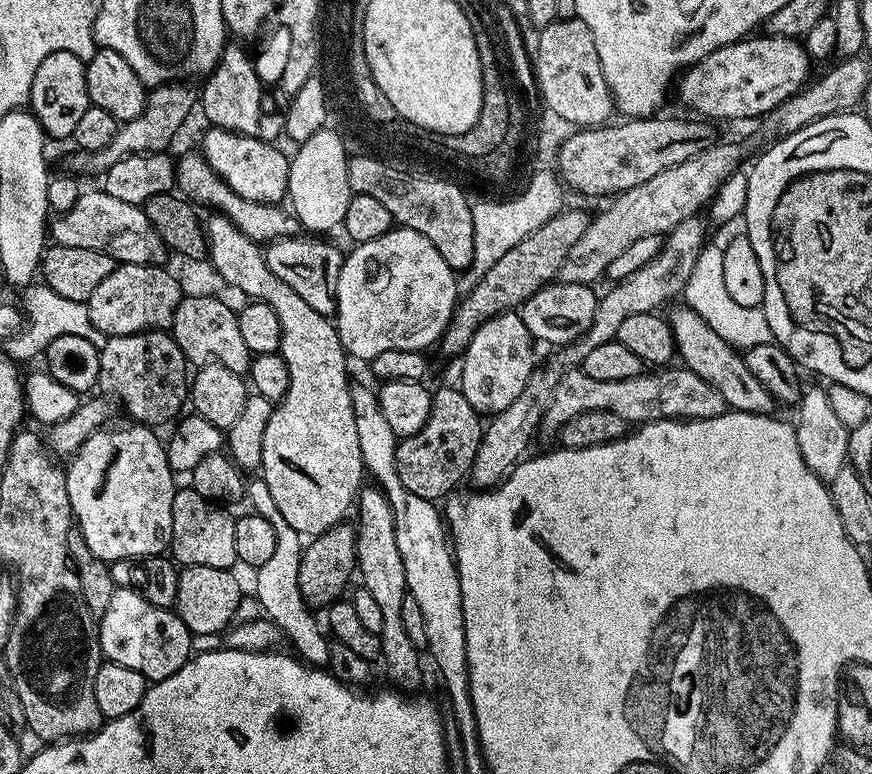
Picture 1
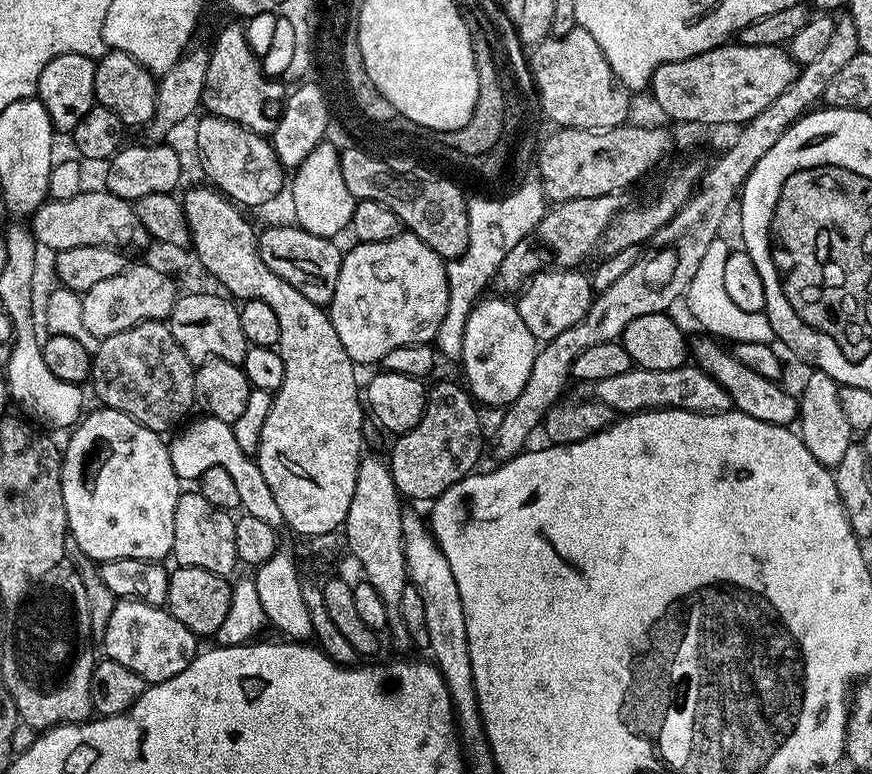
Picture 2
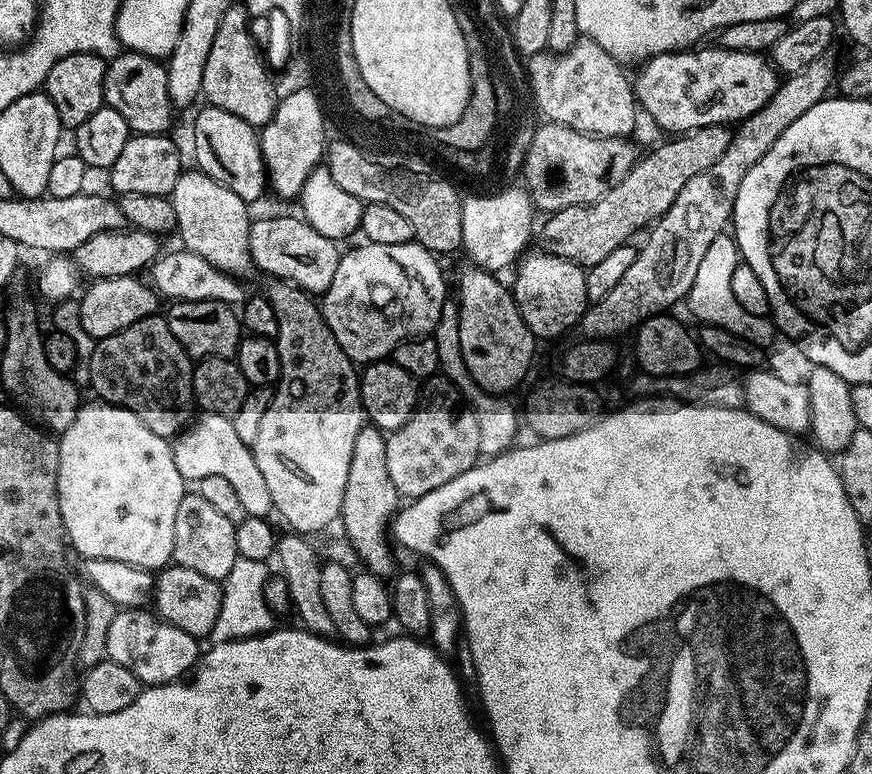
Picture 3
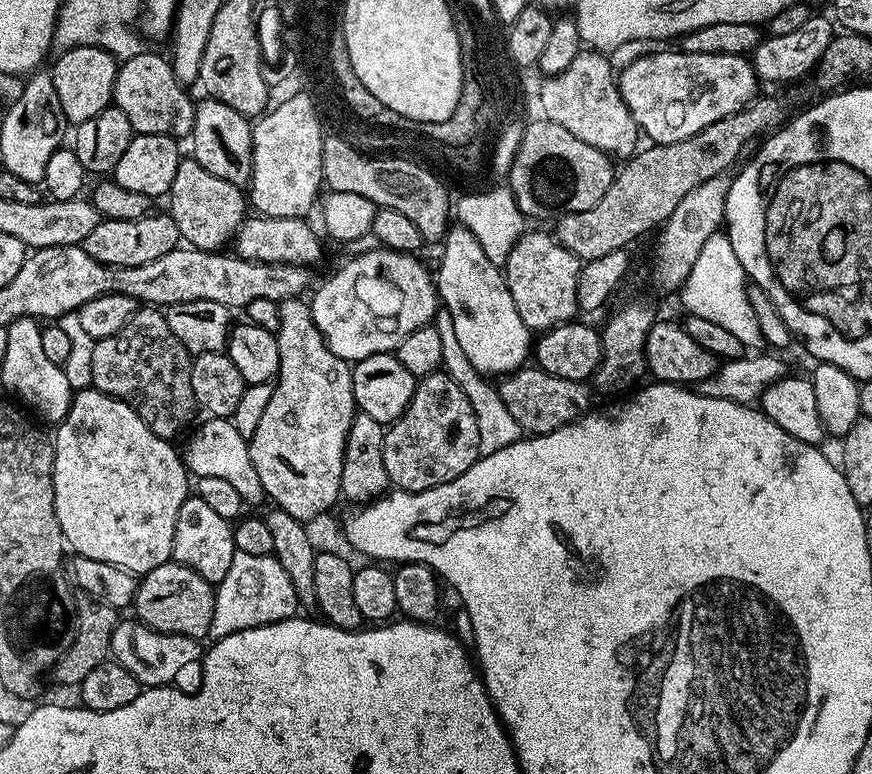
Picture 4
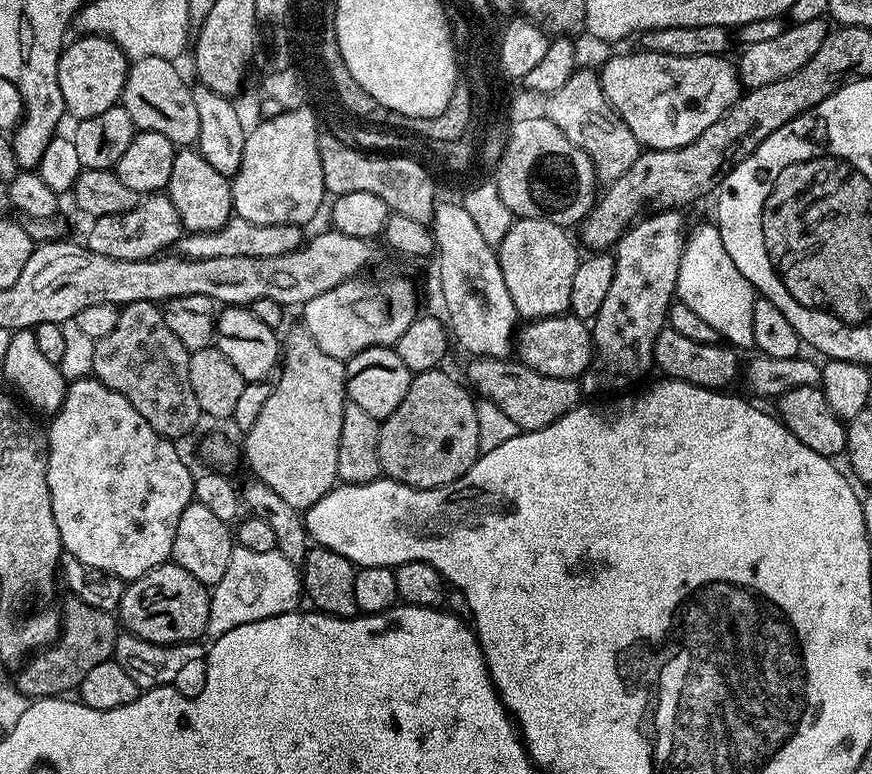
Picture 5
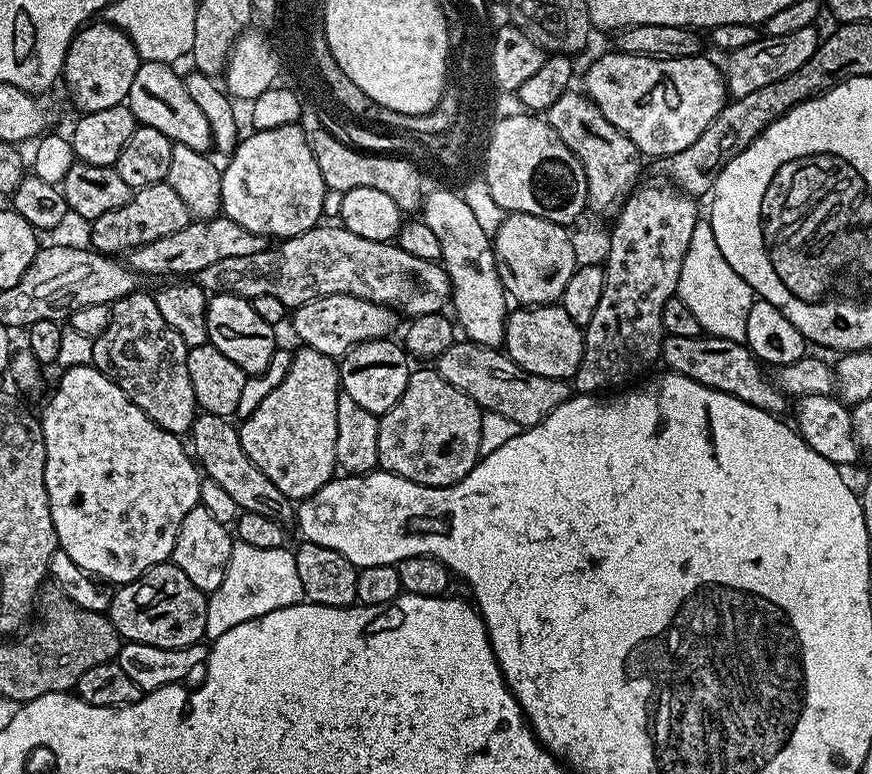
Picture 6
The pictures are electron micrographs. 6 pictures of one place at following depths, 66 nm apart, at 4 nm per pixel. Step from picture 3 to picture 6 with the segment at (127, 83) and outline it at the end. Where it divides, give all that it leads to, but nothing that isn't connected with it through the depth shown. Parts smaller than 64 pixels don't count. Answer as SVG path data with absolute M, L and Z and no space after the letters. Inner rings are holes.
M145 60L138 66L138 74L134 74L134 83L130 85L130 94L126 101L134 114L137 125L145 124L160 133L166 134L173 144L185 144L190 150L207 153L212 148L212 131L210 122L206 122L206 114L190 98L184 85L184 76L176 73L171 64L150 62Z

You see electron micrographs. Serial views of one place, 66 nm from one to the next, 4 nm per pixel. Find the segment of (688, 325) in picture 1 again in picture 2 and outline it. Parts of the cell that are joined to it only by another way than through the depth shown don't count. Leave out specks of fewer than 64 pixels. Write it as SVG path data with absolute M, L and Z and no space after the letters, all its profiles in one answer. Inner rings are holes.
M707 334L701 335L701 340L693 339L690 344L690 356L697 368L701 368L710 378L730 394L732 407L735 411L746 414L750 418L758 418L758 422L770 422L771 424L783 424L792 426L798 420L798 400L792 396L775 380L762 378L762 374L754 374L750 366L742 366L738 358L731 351L728 352L719 339Z

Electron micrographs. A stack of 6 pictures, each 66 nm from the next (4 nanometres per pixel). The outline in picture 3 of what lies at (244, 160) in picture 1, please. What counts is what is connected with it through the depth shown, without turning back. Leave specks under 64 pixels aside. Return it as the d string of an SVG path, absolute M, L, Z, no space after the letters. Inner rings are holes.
M204 106L192 124L192 152L196 155L195 167L214 178L214 182L222 182L226 190L234 190L238 198L249 202L263 198L269 183L260 137L257 129L242 122L242 118L221 108Z

